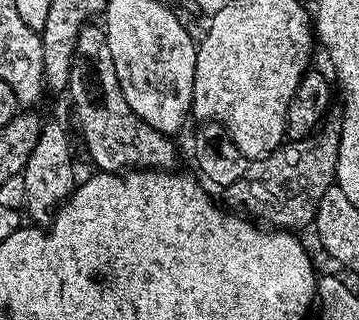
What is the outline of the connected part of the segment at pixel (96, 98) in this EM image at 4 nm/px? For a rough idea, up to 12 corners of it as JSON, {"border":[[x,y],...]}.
{"border":[[101,26],[82,28],[68,95],[98,171],[170,169],[136,117]]}

